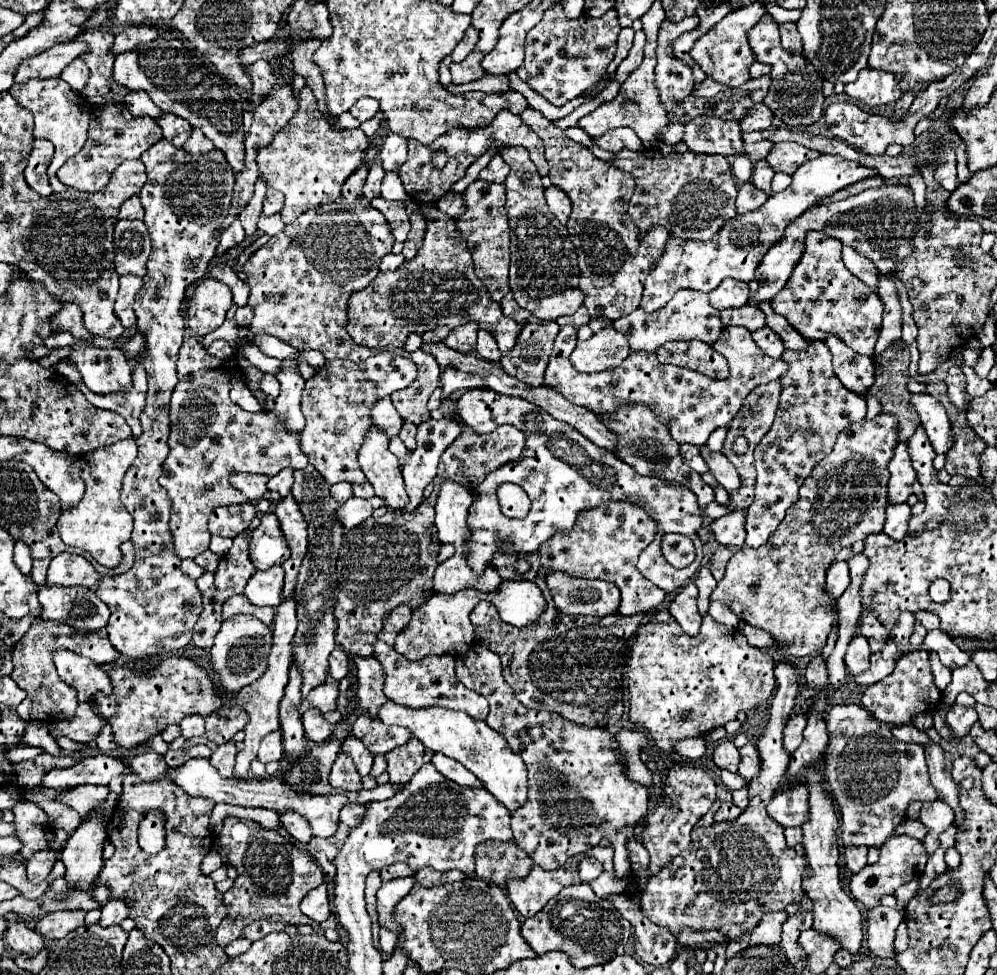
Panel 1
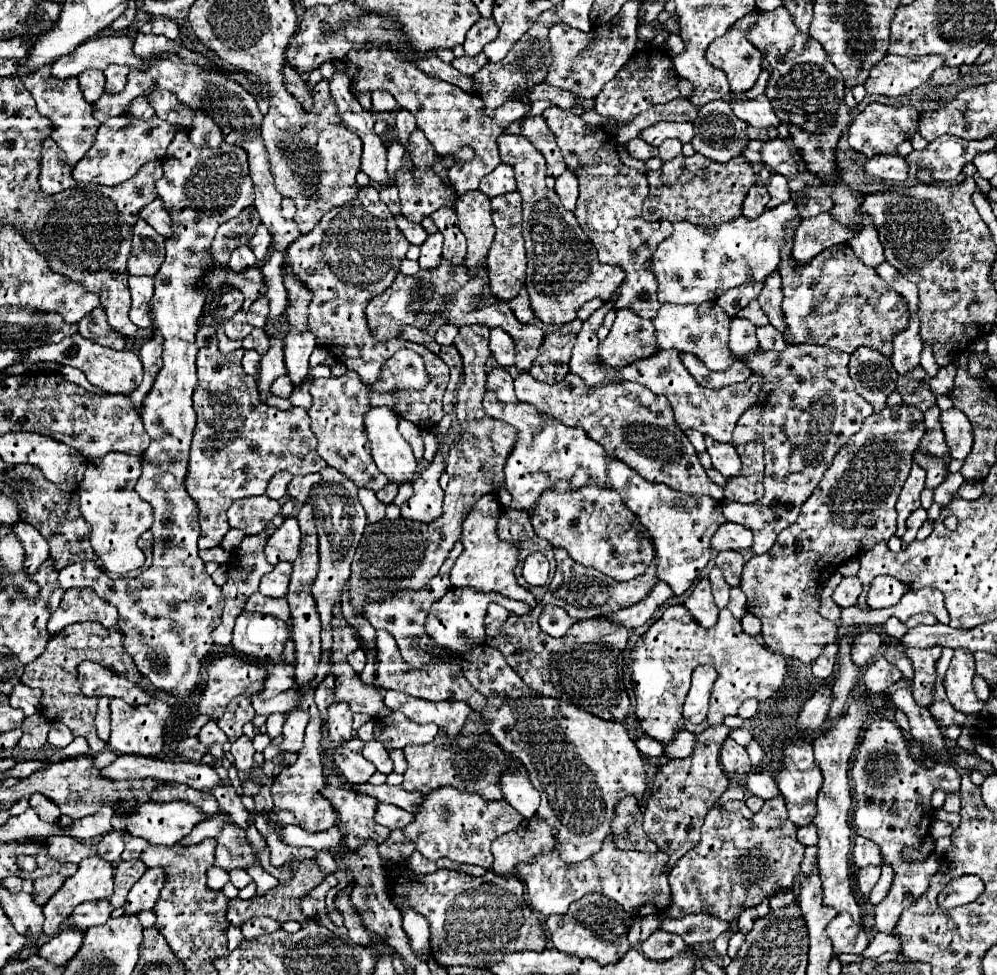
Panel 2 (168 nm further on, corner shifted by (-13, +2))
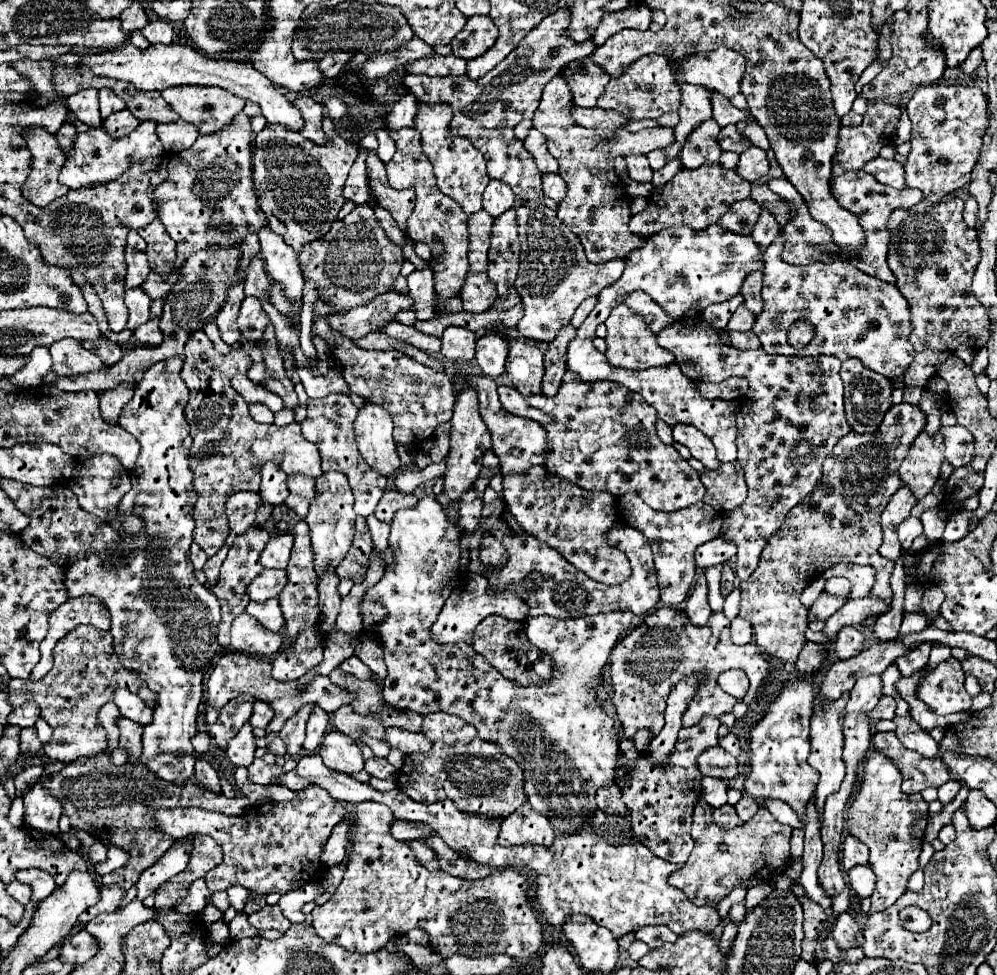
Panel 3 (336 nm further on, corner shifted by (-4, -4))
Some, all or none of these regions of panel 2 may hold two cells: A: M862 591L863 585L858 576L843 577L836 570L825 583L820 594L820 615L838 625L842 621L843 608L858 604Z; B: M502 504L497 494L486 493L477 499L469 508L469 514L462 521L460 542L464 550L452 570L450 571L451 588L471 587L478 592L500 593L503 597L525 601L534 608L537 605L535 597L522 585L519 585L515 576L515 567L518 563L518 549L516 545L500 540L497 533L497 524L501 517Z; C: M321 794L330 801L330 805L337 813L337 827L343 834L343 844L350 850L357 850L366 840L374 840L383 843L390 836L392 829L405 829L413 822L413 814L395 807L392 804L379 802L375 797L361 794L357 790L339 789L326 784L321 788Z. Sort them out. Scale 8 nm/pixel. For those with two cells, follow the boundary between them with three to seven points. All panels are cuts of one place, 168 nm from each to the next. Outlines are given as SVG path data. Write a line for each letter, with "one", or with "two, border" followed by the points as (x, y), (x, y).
A: two, border (843, 577), (834, 587), (831, 594), (831, 598), (842, 608)
B: one
C: two, border (378, 801), (373, 819), (390, 830)

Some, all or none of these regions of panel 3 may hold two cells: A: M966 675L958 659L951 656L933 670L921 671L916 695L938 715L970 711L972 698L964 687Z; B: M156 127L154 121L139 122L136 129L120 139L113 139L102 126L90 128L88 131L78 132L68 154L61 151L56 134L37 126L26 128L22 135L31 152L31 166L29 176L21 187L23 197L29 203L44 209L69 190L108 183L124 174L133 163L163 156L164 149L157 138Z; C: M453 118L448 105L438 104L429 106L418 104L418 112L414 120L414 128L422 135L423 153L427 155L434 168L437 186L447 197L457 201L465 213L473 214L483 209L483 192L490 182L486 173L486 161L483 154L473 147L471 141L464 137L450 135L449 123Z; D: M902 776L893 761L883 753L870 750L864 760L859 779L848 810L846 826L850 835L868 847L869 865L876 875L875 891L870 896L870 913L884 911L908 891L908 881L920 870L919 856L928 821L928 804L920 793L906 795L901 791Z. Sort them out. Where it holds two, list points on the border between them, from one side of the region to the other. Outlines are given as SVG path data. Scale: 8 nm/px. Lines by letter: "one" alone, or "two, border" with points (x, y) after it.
A: one
B: two, border (66, 154), (57, 179), (70, 189)
C: one
D: one

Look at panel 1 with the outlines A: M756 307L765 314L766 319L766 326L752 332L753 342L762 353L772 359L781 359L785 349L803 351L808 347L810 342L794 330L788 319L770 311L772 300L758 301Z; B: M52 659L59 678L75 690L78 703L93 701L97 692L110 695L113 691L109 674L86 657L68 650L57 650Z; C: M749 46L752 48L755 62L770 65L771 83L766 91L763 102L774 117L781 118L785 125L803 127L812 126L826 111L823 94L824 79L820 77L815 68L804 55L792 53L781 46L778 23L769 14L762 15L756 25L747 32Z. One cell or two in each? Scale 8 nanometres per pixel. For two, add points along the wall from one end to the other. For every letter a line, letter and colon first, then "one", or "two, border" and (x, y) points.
A: two, border (766, 327), (776, 335), (785, 348)
B: one
C: one

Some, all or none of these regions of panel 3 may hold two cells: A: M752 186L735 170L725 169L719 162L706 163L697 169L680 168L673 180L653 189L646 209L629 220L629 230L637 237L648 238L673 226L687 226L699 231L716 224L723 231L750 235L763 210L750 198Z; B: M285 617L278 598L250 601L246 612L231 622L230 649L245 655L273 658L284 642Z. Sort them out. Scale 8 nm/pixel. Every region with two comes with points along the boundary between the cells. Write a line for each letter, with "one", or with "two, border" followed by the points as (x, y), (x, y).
A: two, border (749, 198), (735, 202), (716, 223)
B: two, border (246, 612), (251, 614), (266, 628), (282, 633)

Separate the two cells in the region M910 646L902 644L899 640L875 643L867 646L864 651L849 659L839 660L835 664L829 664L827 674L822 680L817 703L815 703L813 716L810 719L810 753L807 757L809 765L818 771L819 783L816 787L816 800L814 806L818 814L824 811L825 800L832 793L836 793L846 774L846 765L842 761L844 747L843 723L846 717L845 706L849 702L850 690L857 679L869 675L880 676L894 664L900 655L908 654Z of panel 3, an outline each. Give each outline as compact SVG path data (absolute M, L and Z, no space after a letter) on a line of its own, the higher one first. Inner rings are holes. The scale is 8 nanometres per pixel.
M899 640L875 643L867 646L856 657L829 664L820 686L817 703L836 701L844 692L850 692L861 677L880 676L900 658L900 655L908 654L910 650L910 646L902 644Z
M844 692L841 697L826 704L815 703L813 716L810 719L810 753L807 757L809 765L818 771L819 783L816 787L814 806L818 814L824 811L825 800L832 793L836 793L846 774L846 765L842 761L844 747L843 723L846 717L845 706L849 702L850 692Z

